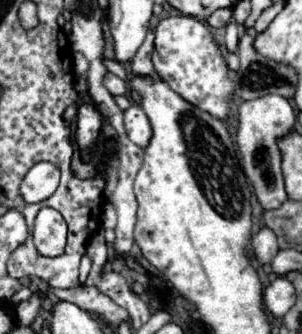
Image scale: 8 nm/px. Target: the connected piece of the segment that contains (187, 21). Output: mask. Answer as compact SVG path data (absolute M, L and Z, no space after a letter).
M171 16L159 22L155 28L155 52L153 64L157 74L187 102L223 120L229 114L229 96L233 84L227 74L225 58L215 44L205 22L191 16Z

